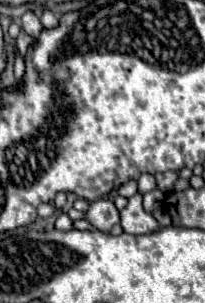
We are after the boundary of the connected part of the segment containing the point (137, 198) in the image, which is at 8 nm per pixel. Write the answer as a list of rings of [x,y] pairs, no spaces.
[[[137,192],[129,198],[127,208],[121,210],[121,226],[127,234],[151,234],[159,230],[159,222],[141,206],[143,194]]]

